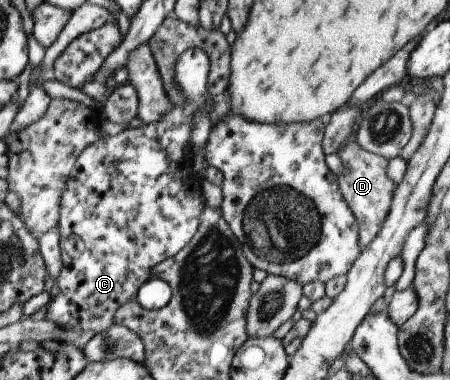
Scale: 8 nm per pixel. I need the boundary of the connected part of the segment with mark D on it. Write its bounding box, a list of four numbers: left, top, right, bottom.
[335,138,394,251]

